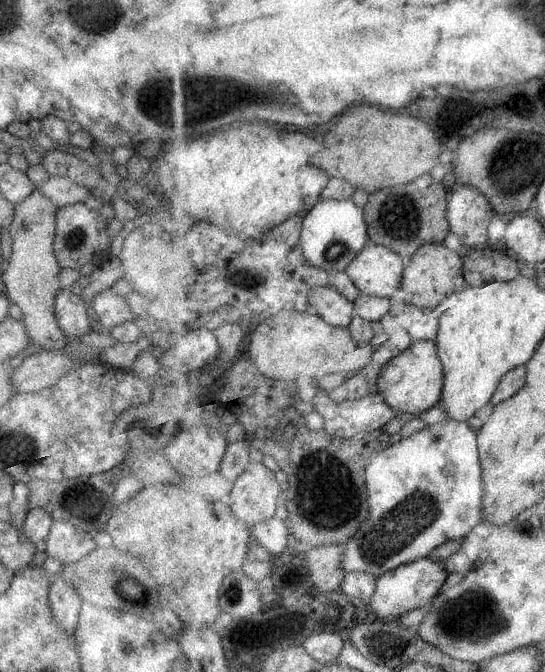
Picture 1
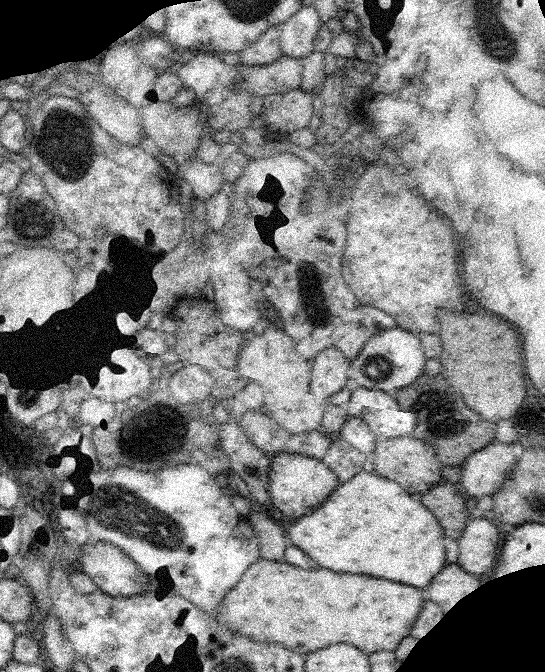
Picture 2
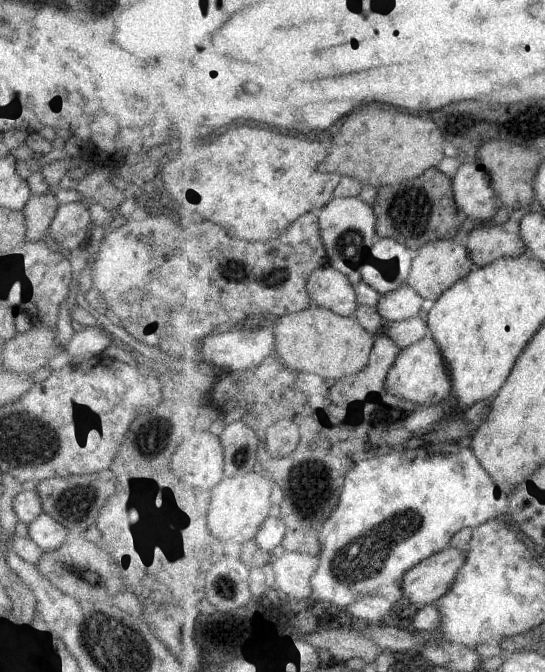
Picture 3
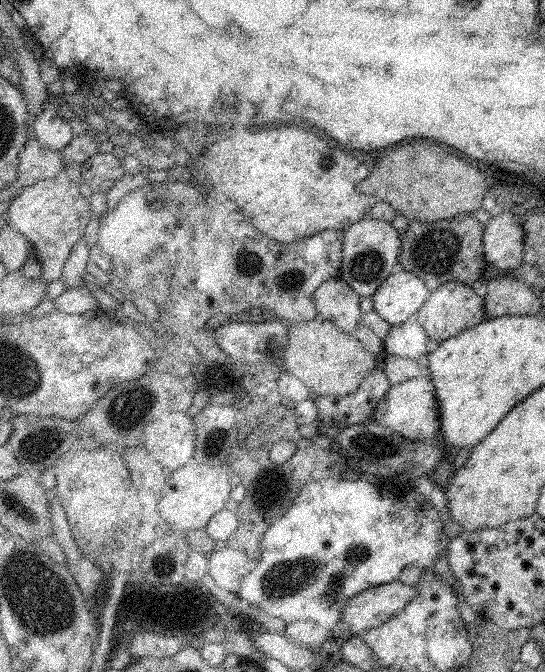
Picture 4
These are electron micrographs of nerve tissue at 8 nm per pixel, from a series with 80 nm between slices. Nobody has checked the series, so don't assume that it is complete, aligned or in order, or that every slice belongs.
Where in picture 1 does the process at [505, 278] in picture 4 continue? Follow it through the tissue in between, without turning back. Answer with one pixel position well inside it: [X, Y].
[481, 267]

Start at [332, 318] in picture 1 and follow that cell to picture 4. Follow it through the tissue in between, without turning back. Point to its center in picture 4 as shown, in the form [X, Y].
[339, 304]

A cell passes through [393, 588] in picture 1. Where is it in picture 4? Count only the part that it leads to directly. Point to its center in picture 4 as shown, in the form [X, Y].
[377, 608]

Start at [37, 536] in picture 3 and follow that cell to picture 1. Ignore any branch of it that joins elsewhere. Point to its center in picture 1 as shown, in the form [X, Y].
[65, 542]

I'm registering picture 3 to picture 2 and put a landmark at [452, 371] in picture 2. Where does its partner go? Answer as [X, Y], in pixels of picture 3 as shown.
[380, 177]

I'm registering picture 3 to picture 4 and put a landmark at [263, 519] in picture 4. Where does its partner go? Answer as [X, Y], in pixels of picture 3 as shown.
[310, 515]

